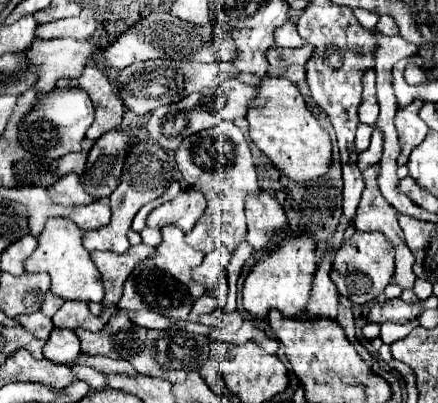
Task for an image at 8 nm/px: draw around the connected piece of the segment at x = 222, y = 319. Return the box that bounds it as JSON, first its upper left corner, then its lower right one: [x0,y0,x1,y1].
[199,310,279,354]

